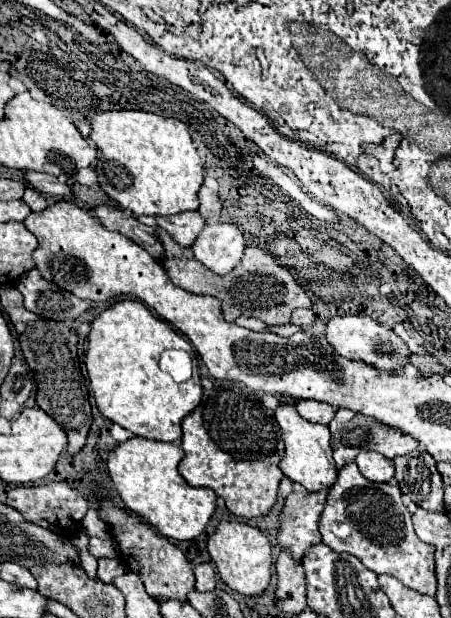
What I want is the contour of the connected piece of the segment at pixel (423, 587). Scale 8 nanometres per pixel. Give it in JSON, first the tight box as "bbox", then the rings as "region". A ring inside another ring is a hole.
{"bbox":[319,461,435,595],"region":[[[355,461],[347,463],[339,471],[335,485],[329,489],[327,503],[319,519],[319,531],[323,535],[323,543],[333,551],[347,551],[377,575],[393,575],[409,589],[435,595],[435,549],[415,535],[411,513],[401,501],[399,485],[373,483],[359,473]],[[336,533],[345,533],[347,537]]]}

